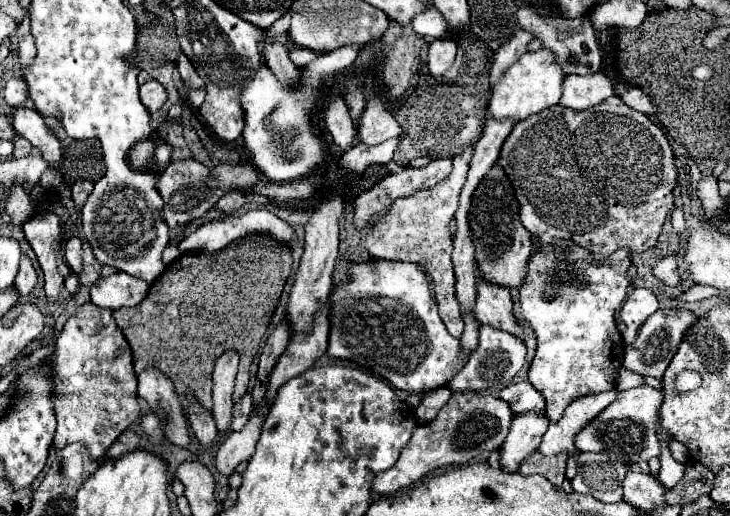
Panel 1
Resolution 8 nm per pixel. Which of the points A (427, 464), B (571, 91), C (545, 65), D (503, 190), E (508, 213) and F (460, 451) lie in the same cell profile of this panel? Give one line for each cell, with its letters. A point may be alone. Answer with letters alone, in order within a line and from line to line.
A F
B
C
D E

